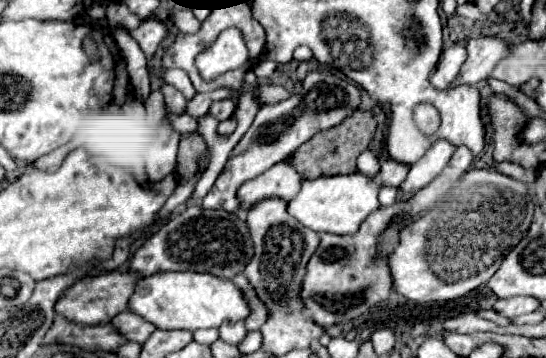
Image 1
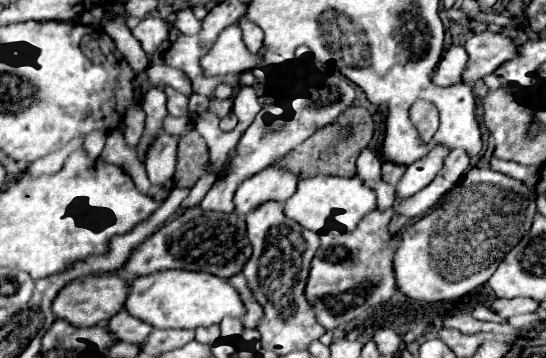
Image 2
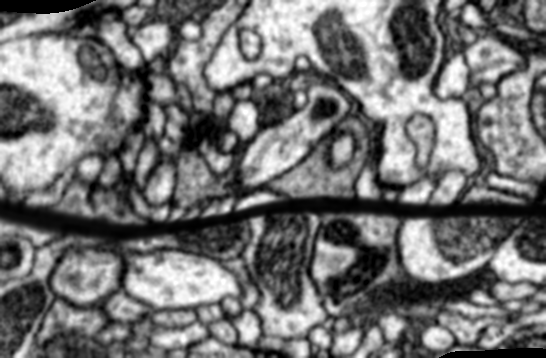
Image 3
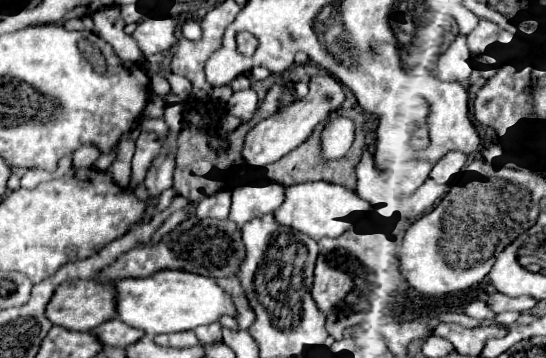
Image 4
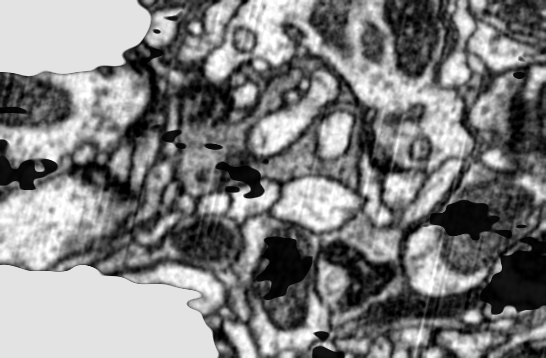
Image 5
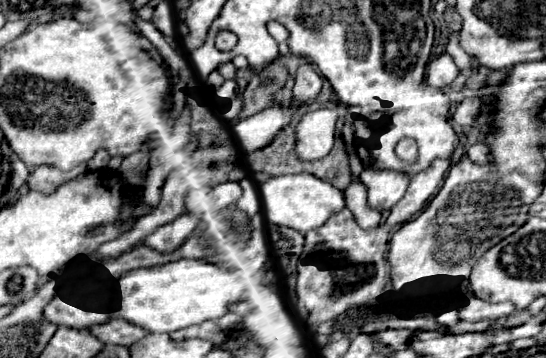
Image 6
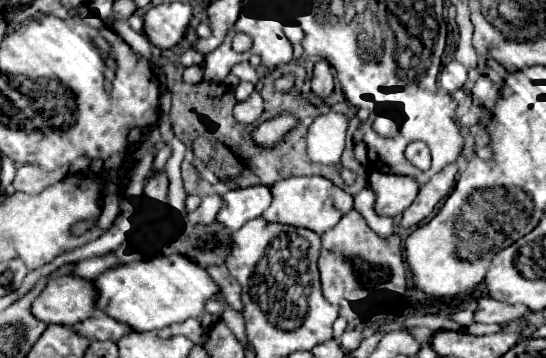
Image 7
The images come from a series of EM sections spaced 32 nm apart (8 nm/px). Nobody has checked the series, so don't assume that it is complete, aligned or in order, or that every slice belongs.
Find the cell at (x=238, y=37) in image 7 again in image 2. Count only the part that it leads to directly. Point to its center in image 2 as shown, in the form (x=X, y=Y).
(x=253, y=36)

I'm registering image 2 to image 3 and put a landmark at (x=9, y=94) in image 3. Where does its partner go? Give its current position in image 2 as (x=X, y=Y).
(x=10, y=79)

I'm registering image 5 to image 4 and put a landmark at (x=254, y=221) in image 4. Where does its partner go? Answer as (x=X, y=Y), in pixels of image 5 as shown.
(x=255, y=216)

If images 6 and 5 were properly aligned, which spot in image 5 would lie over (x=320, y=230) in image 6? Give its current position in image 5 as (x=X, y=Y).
(x=334, y=232)

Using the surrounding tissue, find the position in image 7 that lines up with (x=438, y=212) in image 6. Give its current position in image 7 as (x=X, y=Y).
(x=451, y=214)

